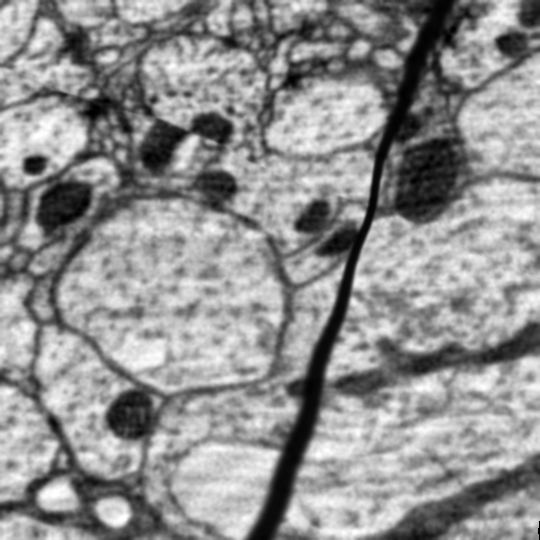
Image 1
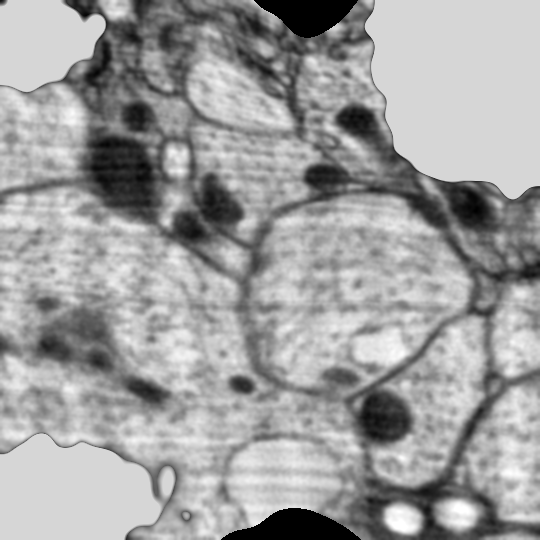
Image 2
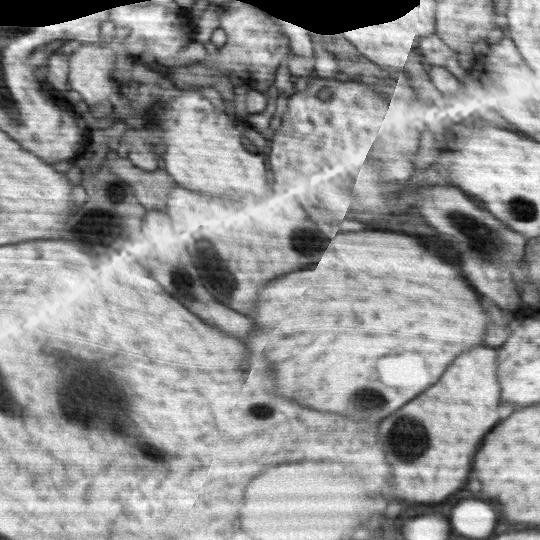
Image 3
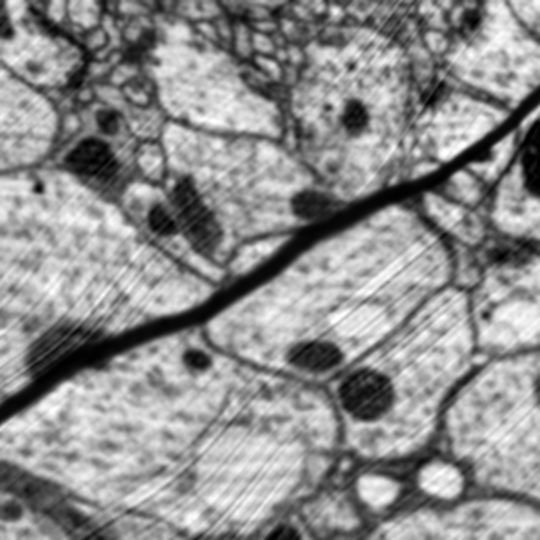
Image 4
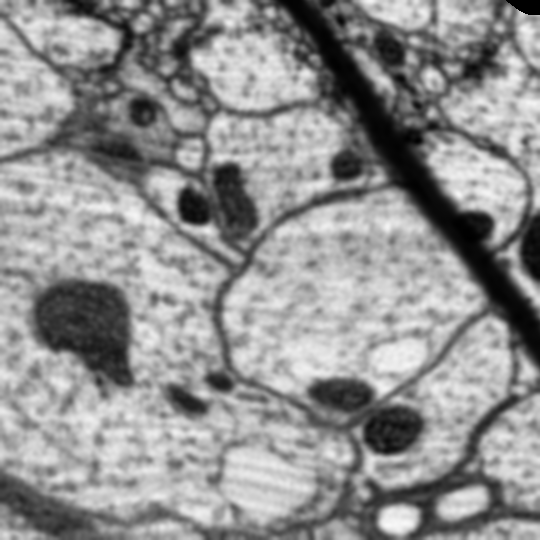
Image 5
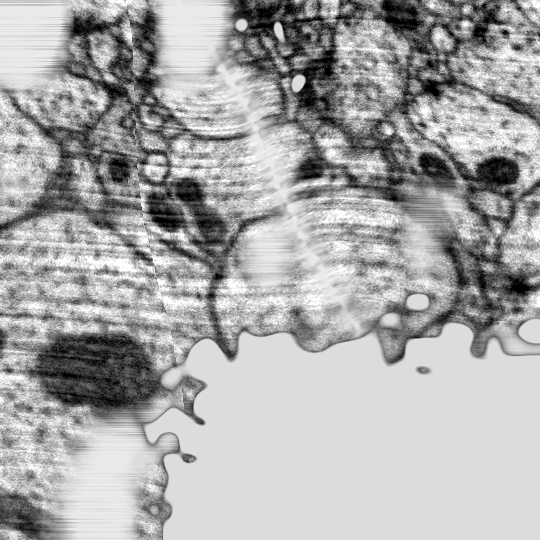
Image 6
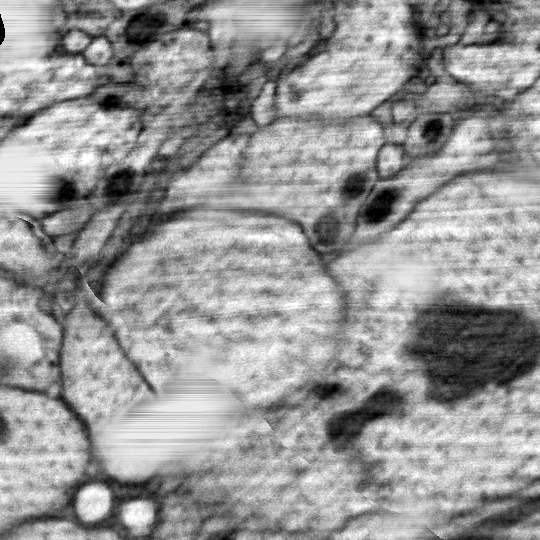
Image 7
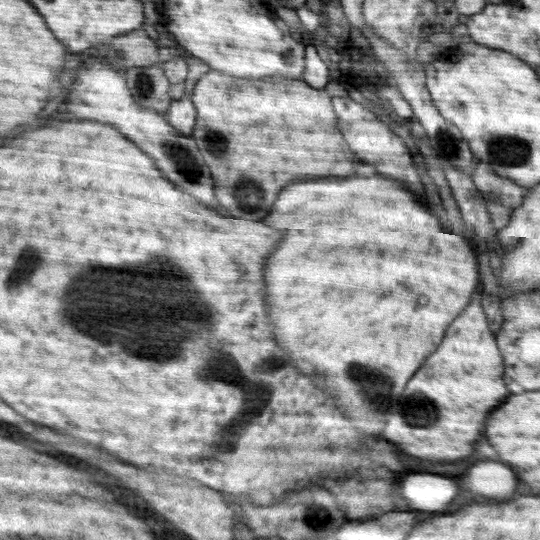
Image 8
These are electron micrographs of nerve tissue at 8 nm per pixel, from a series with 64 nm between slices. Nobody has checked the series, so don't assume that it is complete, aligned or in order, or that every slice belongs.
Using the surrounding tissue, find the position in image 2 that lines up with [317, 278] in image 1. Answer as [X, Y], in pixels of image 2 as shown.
[221, 274]

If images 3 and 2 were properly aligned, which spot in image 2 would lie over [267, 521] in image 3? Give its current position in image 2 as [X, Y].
[248, 493]

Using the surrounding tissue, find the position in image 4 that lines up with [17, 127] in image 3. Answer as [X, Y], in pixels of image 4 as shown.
[14, 56]

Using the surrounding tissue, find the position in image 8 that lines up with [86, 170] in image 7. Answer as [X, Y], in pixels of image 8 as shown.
[478, 130]

